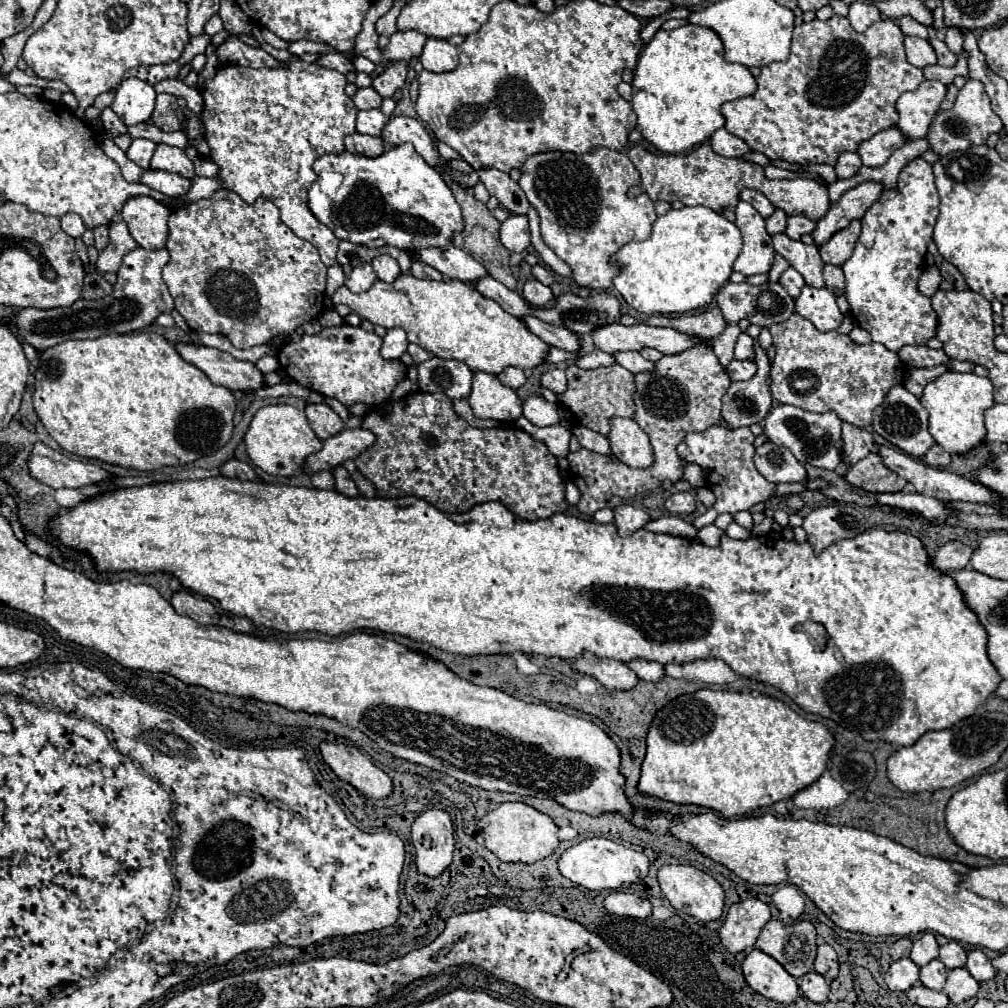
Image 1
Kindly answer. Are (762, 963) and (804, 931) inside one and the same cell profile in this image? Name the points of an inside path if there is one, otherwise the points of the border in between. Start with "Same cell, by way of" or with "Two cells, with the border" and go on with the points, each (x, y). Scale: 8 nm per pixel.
Two cells, with the border (755, 947), (775, 958), (797, 980)

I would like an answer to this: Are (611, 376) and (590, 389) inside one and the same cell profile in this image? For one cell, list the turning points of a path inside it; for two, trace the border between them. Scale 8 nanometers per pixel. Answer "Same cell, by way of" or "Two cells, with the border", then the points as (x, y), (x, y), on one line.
Same cell, by way of (591, 385)

